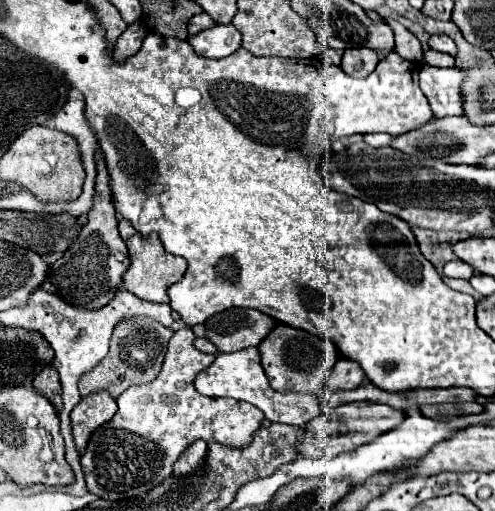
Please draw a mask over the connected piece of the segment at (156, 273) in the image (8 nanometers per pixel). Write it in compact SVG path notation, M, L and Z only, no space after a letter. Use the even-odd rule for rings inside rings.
M134 234L132 238L126 240L128 252L130 252L130 268L124 274L124 286L128 292L136 294L142 300L156 302L156 304L166 304L170 302L168 298L168 288L176 282L182 280L186 274L186 260L182 256L168 254L158 238L158 234L152 234L150 238L142 238L140 234Z

